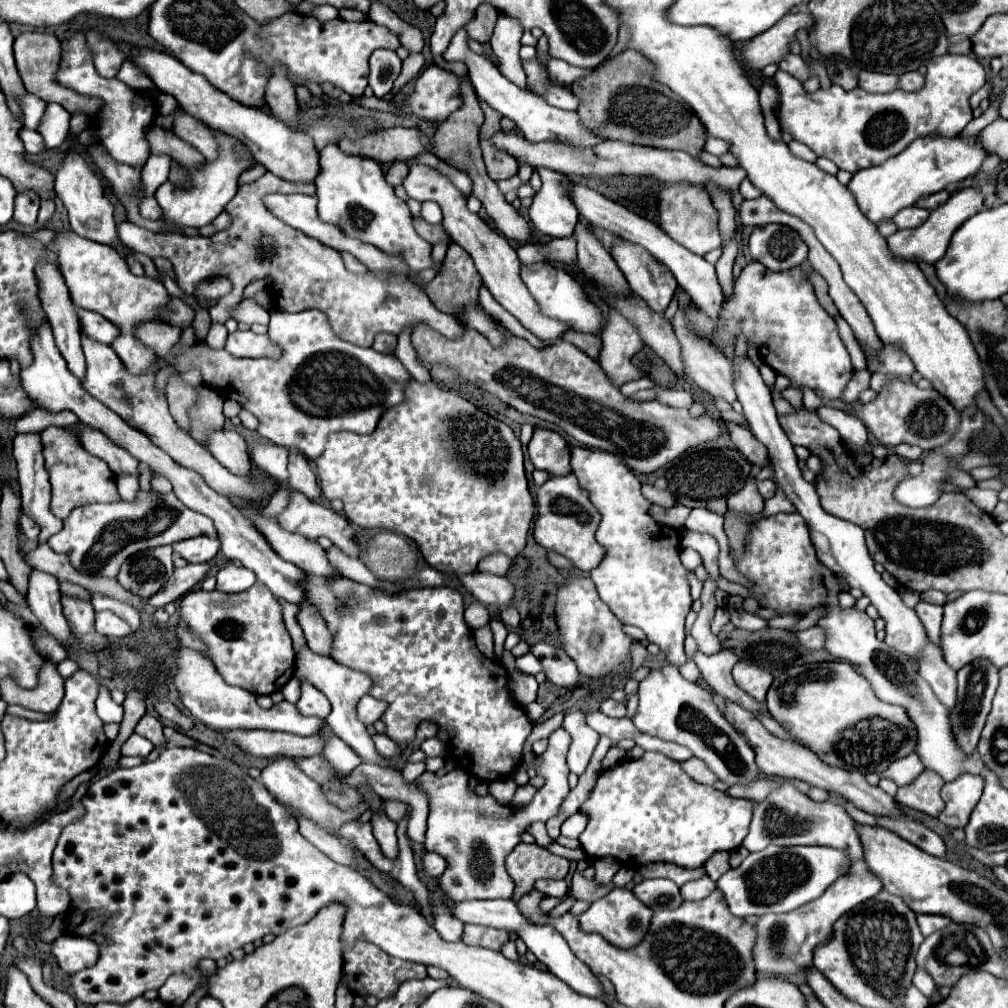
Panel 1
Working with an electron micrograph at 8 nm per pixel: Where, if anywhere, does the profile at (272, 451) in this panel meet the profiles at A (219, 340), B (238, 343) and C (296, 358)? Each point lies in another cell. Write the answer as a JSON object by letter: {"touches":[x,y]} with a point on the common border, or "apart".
{"A":"apart","B":"apart","C":{"touches":[276,444]}}

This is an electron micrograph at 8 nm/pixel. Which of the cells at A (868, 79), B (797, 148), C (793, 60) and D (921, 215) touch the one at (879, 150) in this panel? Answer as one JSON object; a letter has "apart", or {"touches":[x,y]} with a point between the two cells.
{"A":{"touches":[874,92]},"B":{"touches":[807,146]},"C":{"touches":[790,74]},"D":"apart"}

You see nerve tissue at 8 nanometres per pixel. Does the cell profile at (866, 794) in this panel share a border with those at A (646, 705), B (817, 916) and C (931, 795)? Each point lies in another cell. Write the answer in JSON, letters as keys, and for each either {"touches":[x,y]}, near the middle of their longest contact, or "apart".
{"A":{"touches":[747,742]},"B":"apart","C":{"touches":[897,802]}}

